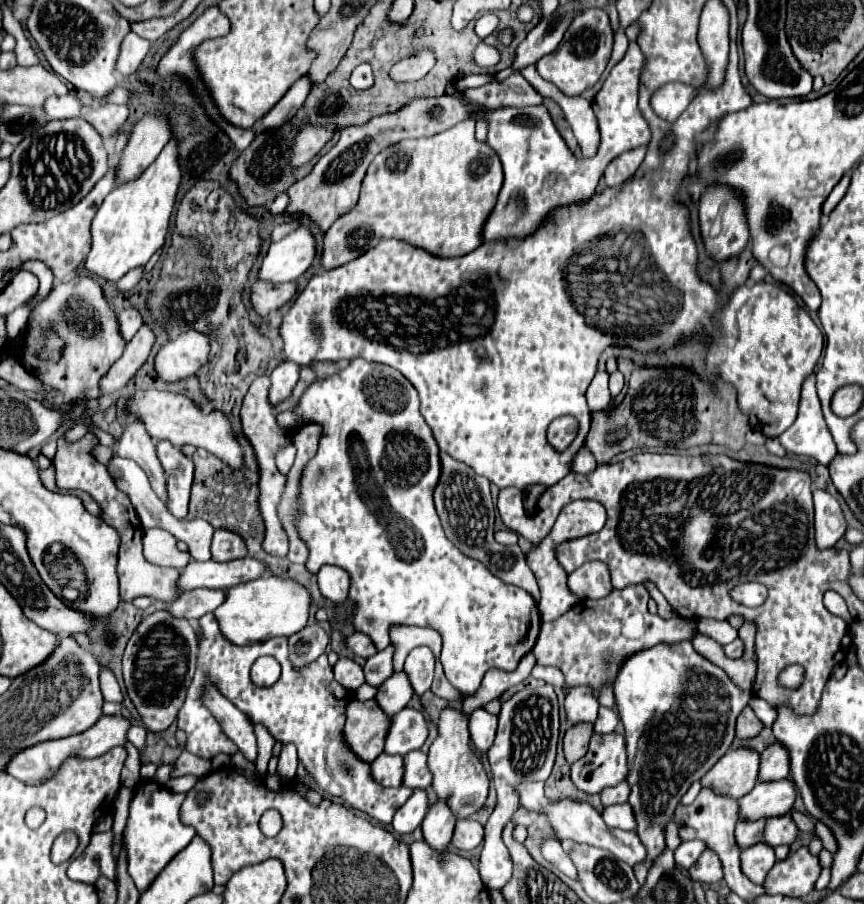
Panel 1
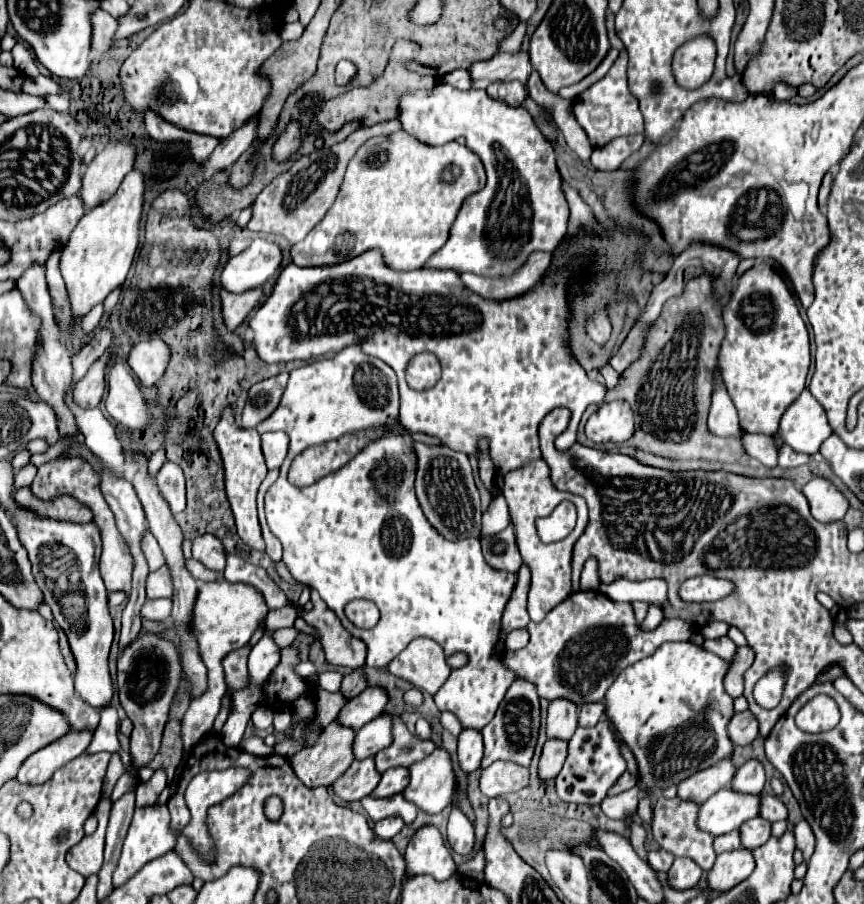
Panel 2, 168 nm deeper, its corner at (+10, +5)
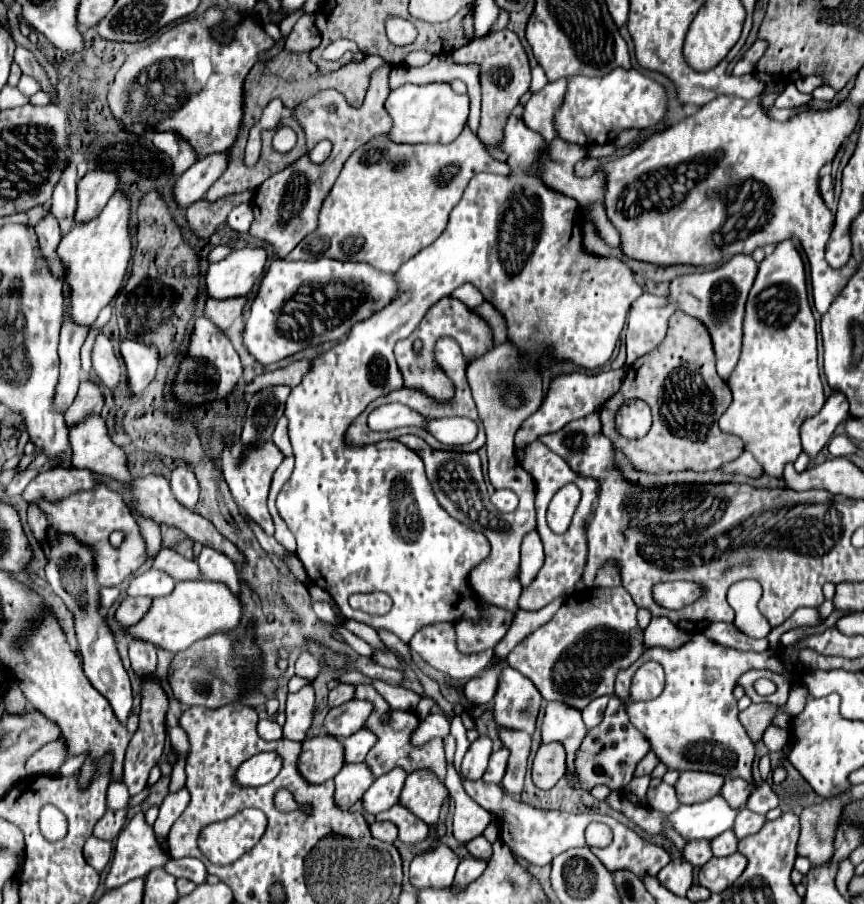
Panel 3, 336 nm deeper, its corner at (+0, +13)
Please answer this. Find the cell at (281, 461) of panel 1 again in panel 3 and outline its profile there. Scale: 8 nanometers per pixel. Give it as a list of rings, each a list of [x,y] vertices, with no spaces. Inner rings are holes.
[[[281,417],[281,419],[277,421],[271,439],[273,439],[273,443],[281,449],[281,453],[283,453],[285,457],[291,455],[291,443],[289,443],[289,435],[287,435],[287,419],[285,419],[285,417]]]

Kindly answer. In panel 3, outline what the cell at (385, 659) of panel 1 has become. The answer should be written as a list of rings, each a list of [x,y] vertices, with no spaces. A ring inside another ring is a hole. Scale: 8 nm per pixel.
[[[341,683],[329,691],[329,707],[339,707],[339,705],[351,701],[353,697],[355,697],[355,685]]]

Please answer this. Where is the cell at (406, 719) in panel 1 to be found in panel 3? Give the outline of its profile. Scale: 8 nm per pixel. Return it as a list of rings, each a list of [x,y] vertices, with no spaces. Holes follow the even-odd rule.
[[[363,727],[361,731],[347,737],[347,741],[343,741],[343,745],[345,745],[345,761],[347,763],[361,763],[375,743],[377,743],[377,735]]]

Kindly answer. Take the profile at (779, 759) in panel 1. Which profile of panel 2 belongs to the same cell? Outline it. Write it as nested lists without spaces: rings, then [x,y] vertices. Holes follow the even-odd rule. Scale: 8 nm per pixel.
[[[747,761],[737,769],[731,781],[731,789],[739,793],[761,793],[765,785],[765,771],[759,761]]]

